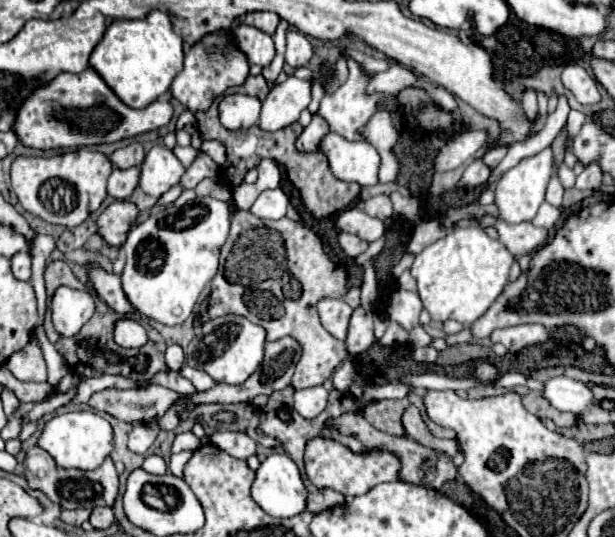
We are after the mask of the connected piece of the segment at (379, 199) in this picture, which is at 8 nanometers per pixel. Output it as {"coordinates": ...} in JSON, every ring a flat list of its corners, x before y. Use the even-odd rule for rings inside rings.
{"coordinates":[[376,195,368,201,364,201,364,211,370,215,370,217,378,217,378,219,388,219,392,217,392,203,390,203,390,197,386,195]]}

